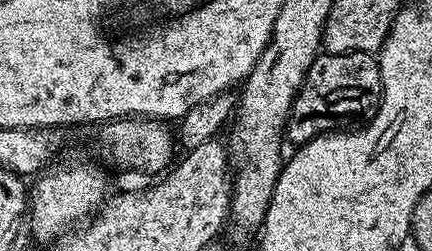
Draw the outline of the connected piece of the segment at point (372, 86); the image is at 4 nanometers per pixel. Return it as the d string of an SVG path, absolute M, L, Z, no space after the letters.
M323 52L306 72L304 83L294 97L284 137L291 146L306 145L321 133L332 133L355 123L365 123L382 102L382 80L377 56L373 53Z

